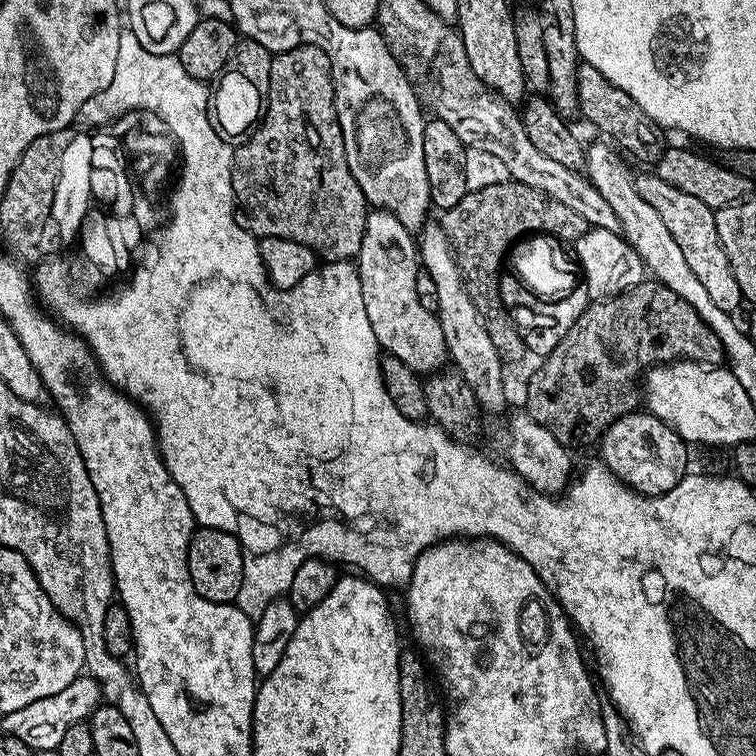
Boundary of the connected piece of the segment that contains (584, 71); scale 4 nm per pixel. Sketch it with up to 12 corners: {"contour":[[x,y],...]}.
{"contour":[[594,66],[576,69],[585,116],[629,157],[659,160],[665,133]]}

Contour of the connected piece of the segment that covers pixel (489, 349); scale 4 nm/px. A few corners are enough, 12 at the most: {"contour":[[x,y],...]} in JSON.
{"contour":[[443,223],[418,233],[423,271],[455,369],[485,413],[504,404],[504,371]]}

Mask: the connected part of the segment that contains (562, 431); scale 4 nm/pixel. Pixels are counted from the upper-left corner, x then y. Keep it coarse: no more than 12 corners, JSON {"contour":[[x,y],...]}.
{"contour":[[645,278],[592,300],[529,378],[526,413],[595,445],[659,363],[724,347]]}

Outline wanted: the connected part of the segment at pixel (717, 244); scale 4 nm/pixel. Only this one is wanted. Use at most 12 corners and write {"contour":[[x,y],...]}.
{"contour":[[651,171],[636,189],[718,310],[742,304],[716,213]]}

